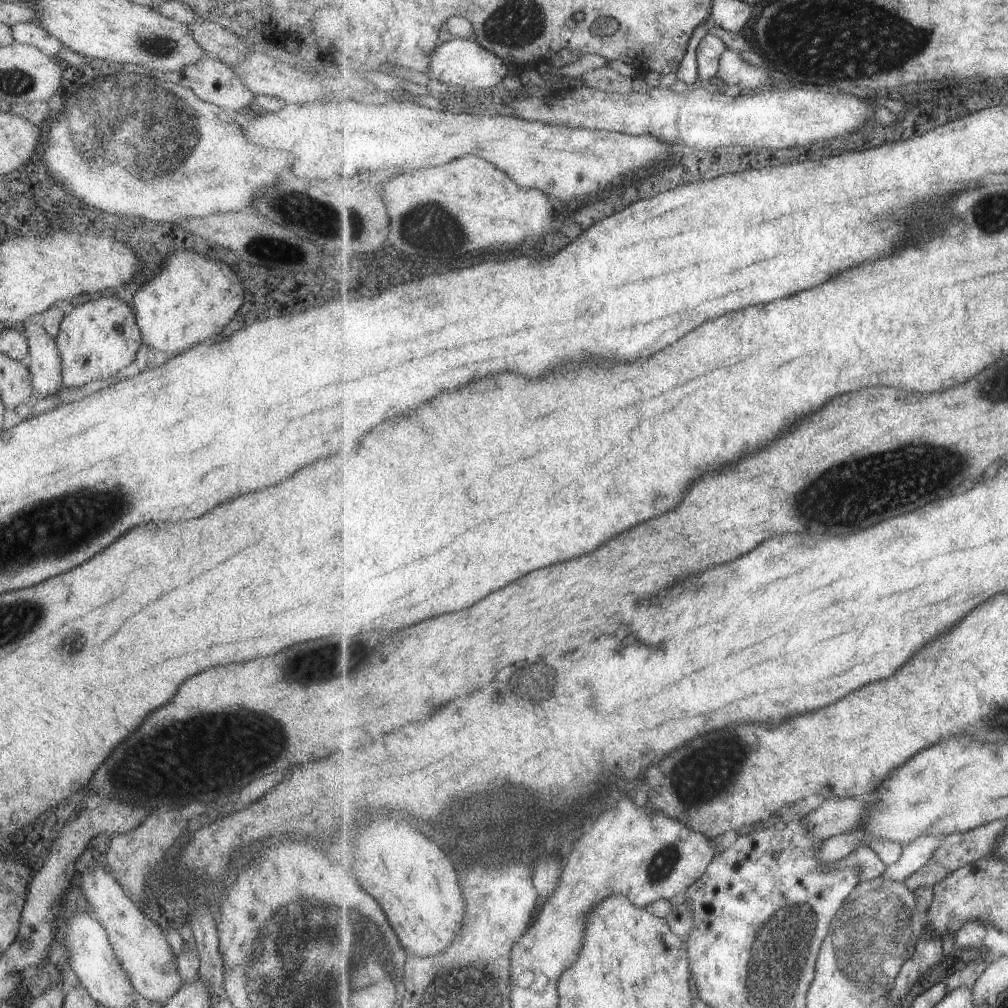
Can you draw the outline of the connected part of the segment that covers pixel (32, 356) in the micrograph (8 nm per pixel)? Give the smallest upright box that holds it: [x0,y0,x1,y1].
[21,318,62,396]

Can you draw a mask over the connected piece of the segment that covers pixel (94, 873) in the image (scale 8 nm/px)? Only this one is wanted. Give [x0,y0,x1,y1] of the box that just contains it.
[79,866,182,1004]

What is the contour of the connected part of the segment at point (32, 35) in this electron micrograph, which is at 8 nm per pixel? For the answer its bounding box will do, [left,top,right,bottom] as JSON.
[9,21,63,56]

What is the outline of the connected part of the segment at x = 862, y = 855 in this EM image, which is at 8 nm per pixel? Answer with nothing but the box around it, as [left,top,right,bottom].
[831,844,886,884]

